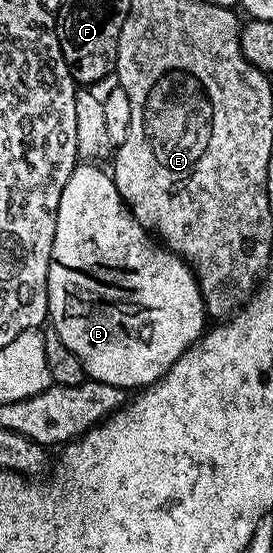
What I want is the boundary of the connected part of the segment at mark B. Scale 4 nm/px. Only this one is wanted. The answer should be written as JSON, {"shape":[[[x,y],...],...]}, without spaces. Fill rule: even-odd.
{"shape":[[[80,163],[73,170],[69,182],[65,182],[65,190],[61,194],[61,202],[57,210],[57,230],[53,238],[53,250],[51,251],[49,274],[47,275],[49,324],[50,327],[57,330],[61,342],[65,342],[65,346],[69,346],[69,350],[73,350],[73,354],[77,354],[77,358],[81,358],[83,369],[87,371],[90,379],[109,382],[109,386],[117,386],[124,390],[142,390],[147,385],[158,382],[171,369],[173,362],[177,362],[177,358],[181,358],[181,354],[185,354],[185,350],[192,348],[203,335],[205,331],[203,295],[199,289],[199,284],[195,281],[195,273],[192,272],[188,264],[177,253],[170,252],[168,248],[163,247],[156,237],[140,226],[137,218],[133,218],[133,214],[127,208],[127,203],[121,198],[121,194],[117,190],[114,179],[108,173],[106,176],[101,169],[94,168],[91,165],[94,163],[83,163]]]}

